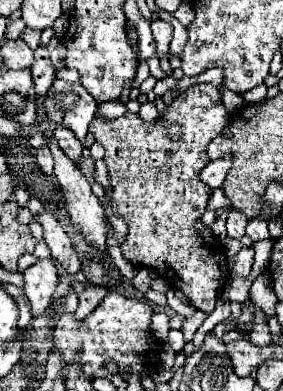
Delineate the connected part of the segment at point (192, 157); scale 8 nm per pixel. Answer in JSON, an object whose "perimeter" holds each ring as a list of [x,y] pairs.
{"perimeter":[[[194,84],[174,98],[174,102],[166,108],[164,118],[170,124],[178,124],[182,128],[180,138],[168,136],[164,124],[144,122],[138,114],[130,114],[130,112],[126,112],[124,116],[116,120],[94,118],[88,132],[106,150],[104,162],[108,166],[110,182],[114,186],[112,204],[124,216],[128,224],[128,238],[122,246],[124,258],[130,260],[134,266],[150,266],[162,278],[166,278],[166,282],[170,282],[172,288],[180,290],[194,304],[194,308],[206,314],[212,314],[216,300],[220,292],[224,290],[230,270],[228,270],[228,258],[224,254],[220,240],[200,220],[200,216],[206,212],[206,204],[212,194],[212,188],[200,180],[200,172],[210,162],[206,154],[206,146],[228,124],[228,112],[222,104],[222,94],[218,86]]]}

